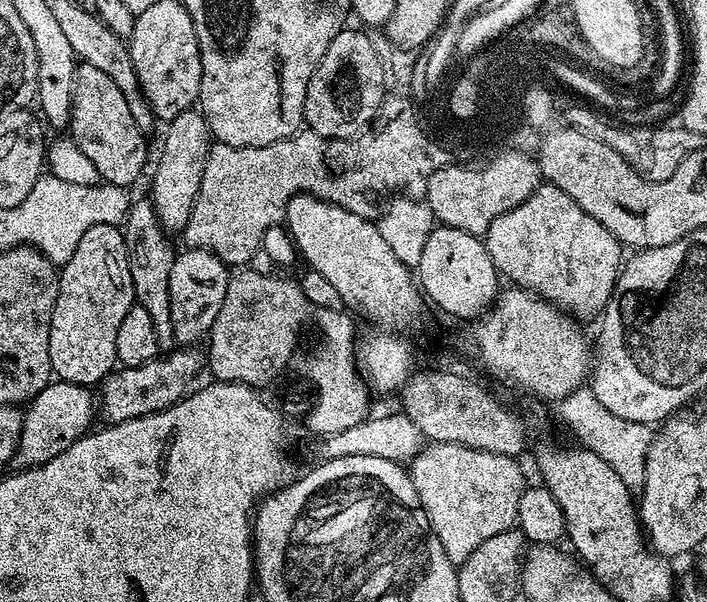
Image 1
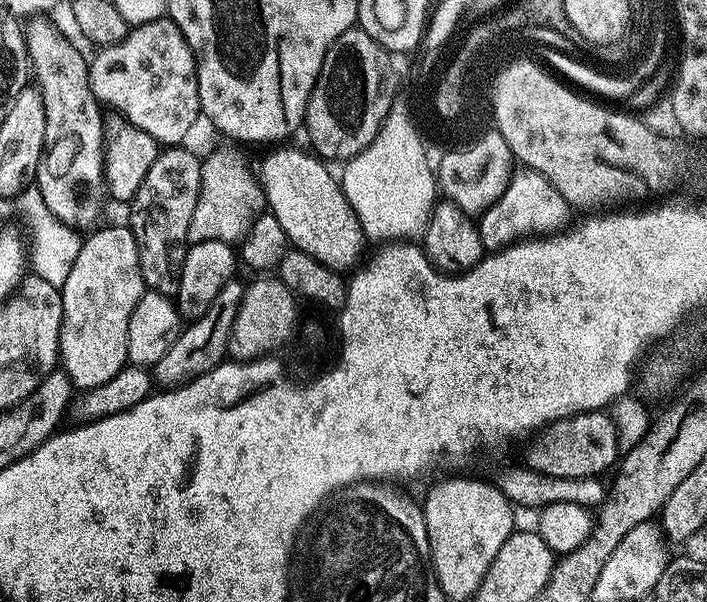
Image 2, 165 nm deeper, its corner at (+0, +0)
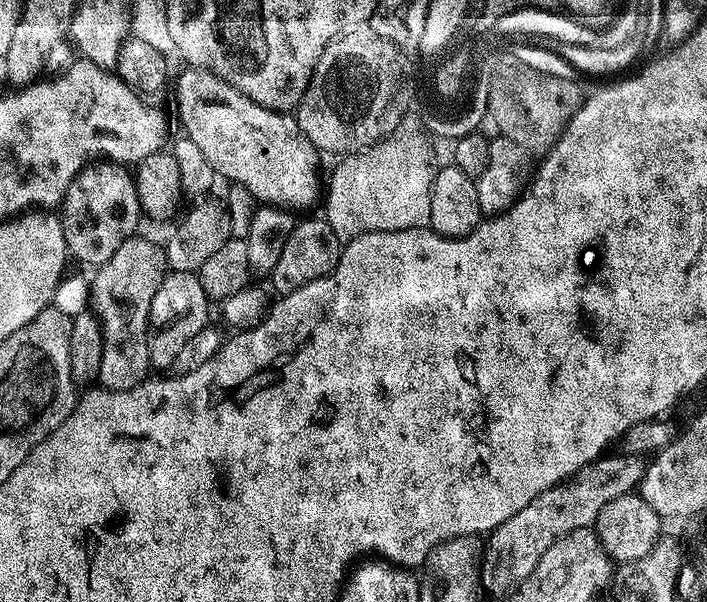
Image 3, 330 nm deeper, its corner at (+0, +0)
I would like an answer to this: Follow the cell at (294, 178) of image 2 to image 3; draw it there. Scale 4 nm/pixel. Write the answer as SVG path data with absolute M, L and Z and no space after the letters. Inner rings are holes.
M189 67L184 71L188 72L182 73L176 80L176 106L180 124L184 127L183 135L198 145L198 150L202 150L206 162L210 162L217 177L224 179L225 176L225 181L246 186L246 190L250 190L250 194L261 205L273 208L308 208L316 199L316 203L321 199L322 176L320 180L320 172L316 169L321 157L310 138L302 134L295 115L271 112L268 108L258 106L203 68Z

